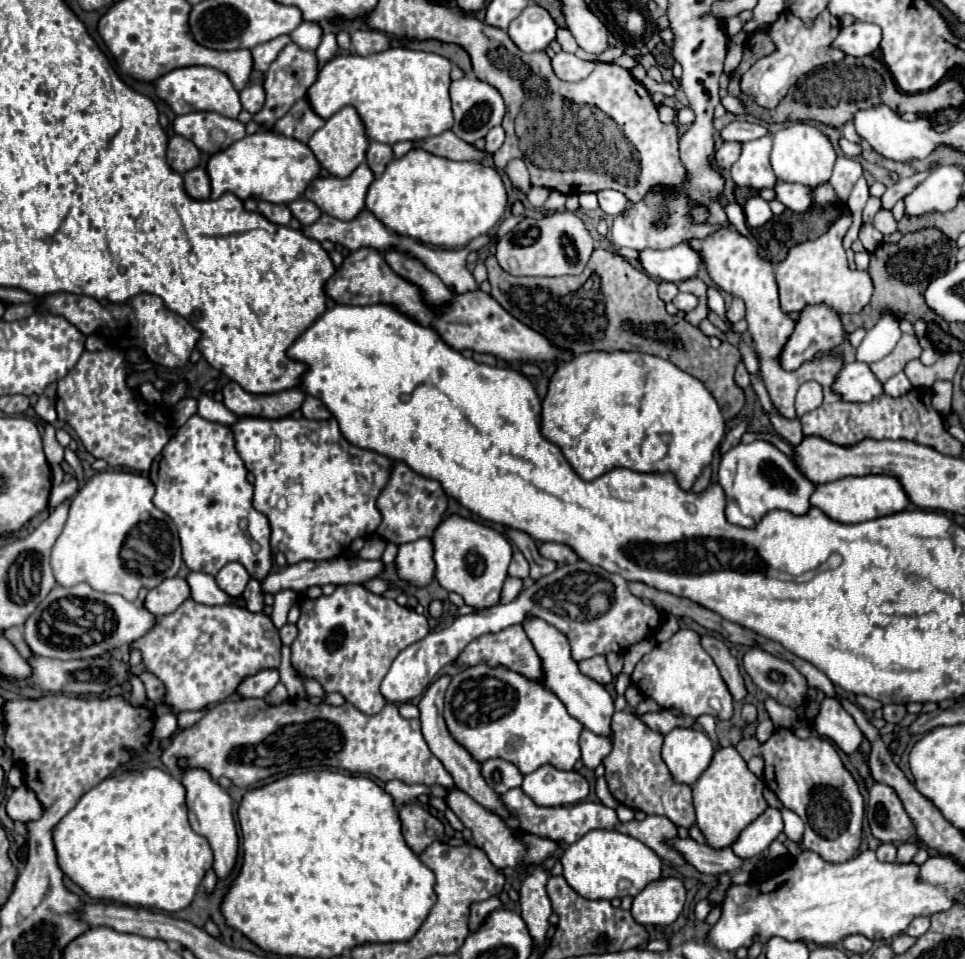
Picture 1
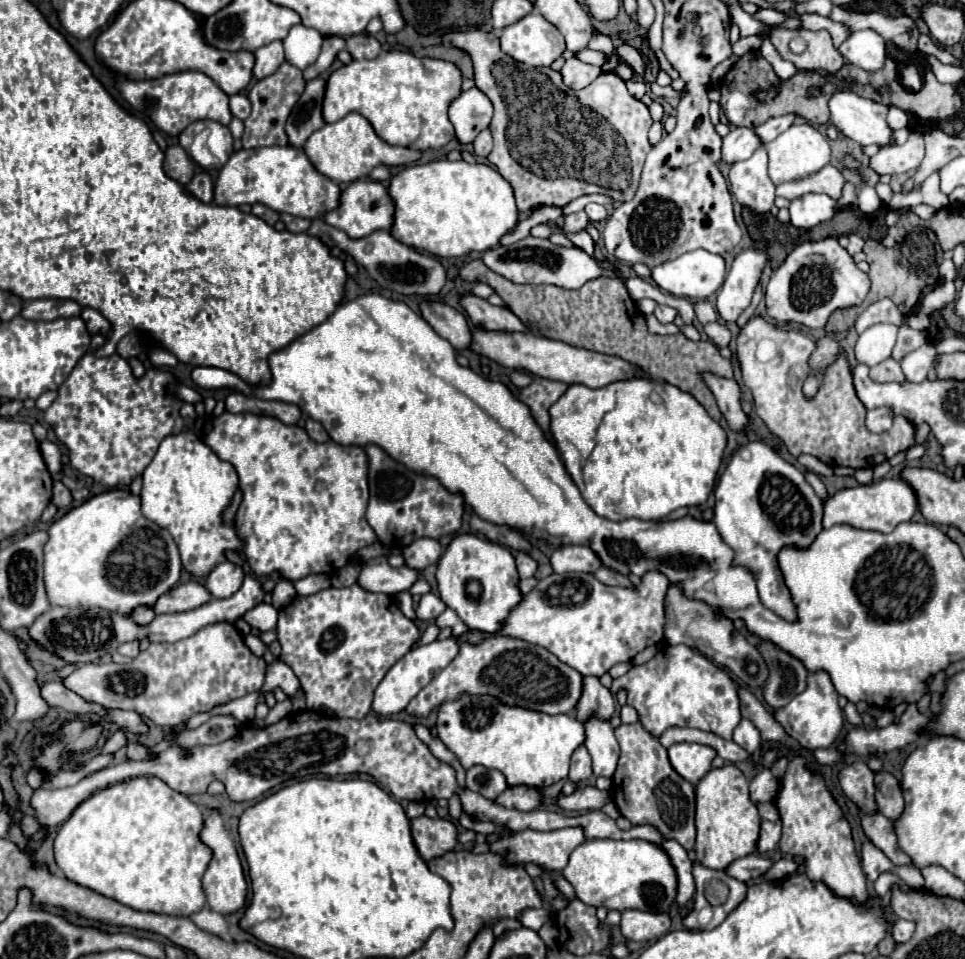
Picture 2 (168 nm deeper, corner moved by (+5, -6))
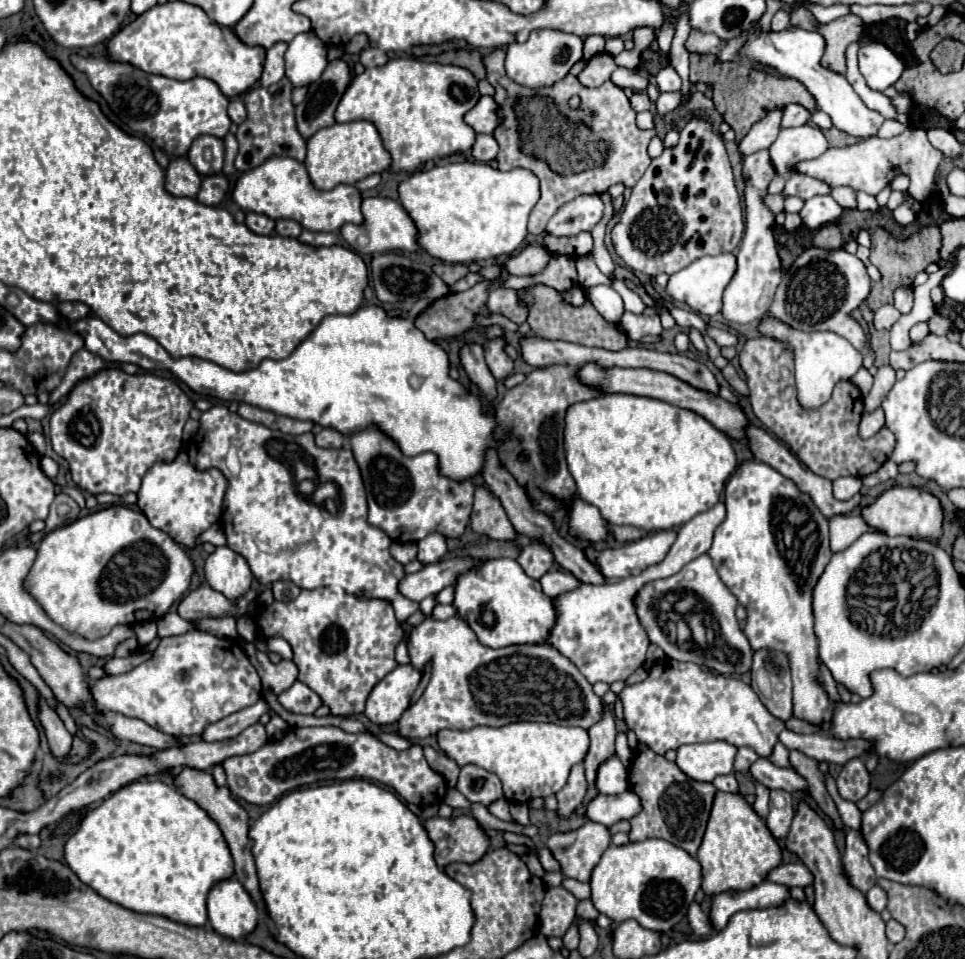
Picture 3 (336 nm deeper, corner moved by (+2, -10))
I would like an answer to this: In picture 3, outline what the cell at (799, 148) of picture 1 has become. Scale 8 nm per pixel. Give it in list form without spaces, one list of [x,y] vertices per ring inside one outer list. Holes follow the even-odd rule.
[[[800,125],[780,129],[778,139],[770,145],[770,157],[776,165],[776,175],[768,187],[768,193],[776,195],[784,189],[784,181],[790,177],[790,167],[804,159],[814,159],[828,149],[828,141],[822,129],[814,125]]]

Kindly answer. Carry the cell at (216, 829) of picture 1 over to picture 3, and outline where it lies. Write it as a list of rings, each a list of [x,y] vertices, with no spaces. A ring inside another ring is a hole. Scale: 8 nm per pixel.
[[[226,879],[208,895],[208,917],[218,935],[238,941],[256,929],[258,909],[240,881]]]

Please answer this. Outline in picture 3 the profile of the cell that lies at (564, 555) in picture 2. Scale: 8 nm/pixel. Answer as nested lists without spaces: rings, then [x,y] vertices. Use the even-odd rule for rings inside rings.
[[[658,531],[658,533],[648,533],[638,541],[610,547],[604,551],[596,551],[588,547],[586,557],[590,561],[598,561],[604,577],[626,579],[632,575],[640,575],[644,569],[664,561],[674,541],[676,541],[676,531]]]

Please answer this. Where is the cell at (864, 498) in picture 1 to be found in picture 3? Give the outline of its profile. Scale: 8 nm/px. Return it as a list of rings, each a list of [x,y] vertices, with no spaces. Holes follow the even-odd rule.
[[[894,487],[888,489],[882,497],[878,497],[870,507],[862,511],[862,517],[868,525],[882,529],[886,535],[906,535],[914,539],[928,539],[938,541],[942,539],[942,525],[944,525],[944,507],[940,499],[928,491],[914,489],[914,487]]]

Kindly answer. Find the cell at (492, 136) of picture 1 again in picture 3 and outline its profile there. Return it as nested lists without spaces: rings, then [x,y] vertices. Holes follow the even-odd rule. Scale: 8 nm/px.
[[[478,135],[476,143],[472,147],[472,155],[476,161],[482,161],[482,163],[494,161],[498,155],[498,143],[496,143],[494,135]]]

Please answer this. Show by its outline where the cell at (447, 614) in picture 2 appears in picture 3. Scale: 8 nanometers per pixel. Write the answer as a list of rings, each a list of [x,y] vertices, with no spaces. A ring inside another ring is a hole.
[[[454,615],[446,621],[424,619],[418,627],[412,629],[406,645],[410,665],[422,673],[426,673],[428,669],[430,679],[420,699],[398,721],[398,729],[404,739],[424,739],[436,735],[440,729],[464,731],[476,725],[502,727],[516,721],[544,721],[590,729],[596,721],[600,721],[600,713],[604,713],[602,699],[594,695],[588,679],[576,669],[570,659],[566,659],[550,645],[512,645],[506,649],[490,649],[478,641],[468,621],[464,621],[460,615]]]

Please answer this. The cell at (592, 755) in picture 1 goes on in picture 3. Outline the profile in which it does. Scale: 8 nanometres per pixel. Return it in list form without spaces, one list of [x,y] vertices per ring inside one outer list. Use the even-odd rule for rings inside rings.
[[[578,763],[572,767],[568,783],[556,793],[558,799],[556,813],[568,819],[574,813],[574,809],[582,803],[584,795],[586,795],[586,777],[584,777],[584,767]]]

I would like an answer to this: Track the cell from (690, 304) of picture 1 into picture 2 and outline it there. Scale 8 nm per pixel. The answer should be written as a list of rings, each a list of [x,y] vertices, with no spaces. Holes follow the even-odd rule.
[[[657,305],[655,315],[657,315],[657,319],[659,319],[661,323],[671,323],[671,321],[679,315],[679,311],[673,309],[673,307],[669,307],[669,305]]]

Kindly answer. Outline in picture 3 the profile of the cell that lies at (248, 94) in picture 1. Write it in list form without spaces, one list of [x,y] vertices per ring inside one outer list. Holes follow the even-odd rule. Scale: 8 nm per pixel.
[[[232,99],[230,101],[230,107],[228,107],[228,117],[232,119],[232,123],[240,125],[244,119],[246,119],[246,107],[240,99]]]

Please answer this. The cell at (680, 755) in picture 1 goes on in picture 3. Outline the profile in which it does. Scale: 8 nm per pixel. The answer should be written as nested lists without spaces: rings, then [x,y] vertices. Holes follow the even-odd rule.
[[[726,741],[682,745],[676,765],[694,781],[712,781],[718,775],[732,773],[736,747]]]

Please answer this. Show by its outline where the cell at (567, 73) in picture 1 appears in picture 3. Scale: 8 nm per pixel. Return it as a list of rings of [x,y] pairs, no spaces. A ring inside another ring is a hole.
[[[598,53],[594,55],[586,67],[582,69],[582,73],[578,75],[580,83],[586,85],[586,87],[600,87],[604,81],[610,79],[612,71],[616,69],[616,63],[612,59],[612,55],[608,53]]]

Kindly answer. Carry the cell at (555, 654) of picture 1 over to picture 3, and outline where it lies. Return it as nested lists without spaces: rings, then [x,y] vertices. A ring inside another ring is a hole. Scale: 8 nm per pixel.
[[[612,757],[600,765],[596,787],[604,795],[618,795],[628,791],[628,773],[618,757]]]

